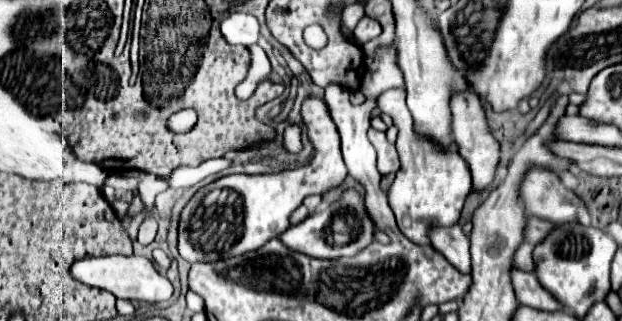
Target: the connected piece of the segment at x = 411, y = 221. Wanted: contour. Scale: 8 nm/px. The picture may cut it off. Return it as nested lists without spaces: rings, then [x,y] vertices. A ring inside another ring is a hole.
[[[387,89],[377,99],[377,109],[393,117],[395,127],[399,129],[397,137],[397,151],[401,157],[401,169],[397,171],[387,199],[397,217],[397,225],[405,237],[409,237],[417,245],[431,245],[429,231],[431,227],[453,227],[461,219],[461,211],[465,199],[471,193],[471,173],[467,163],[457,153],[453,145],[451,151],[441,151],[433,147],[427,139],[421,139],[413,133],[413,119],[405,105],[405,91],[403,89]]]

